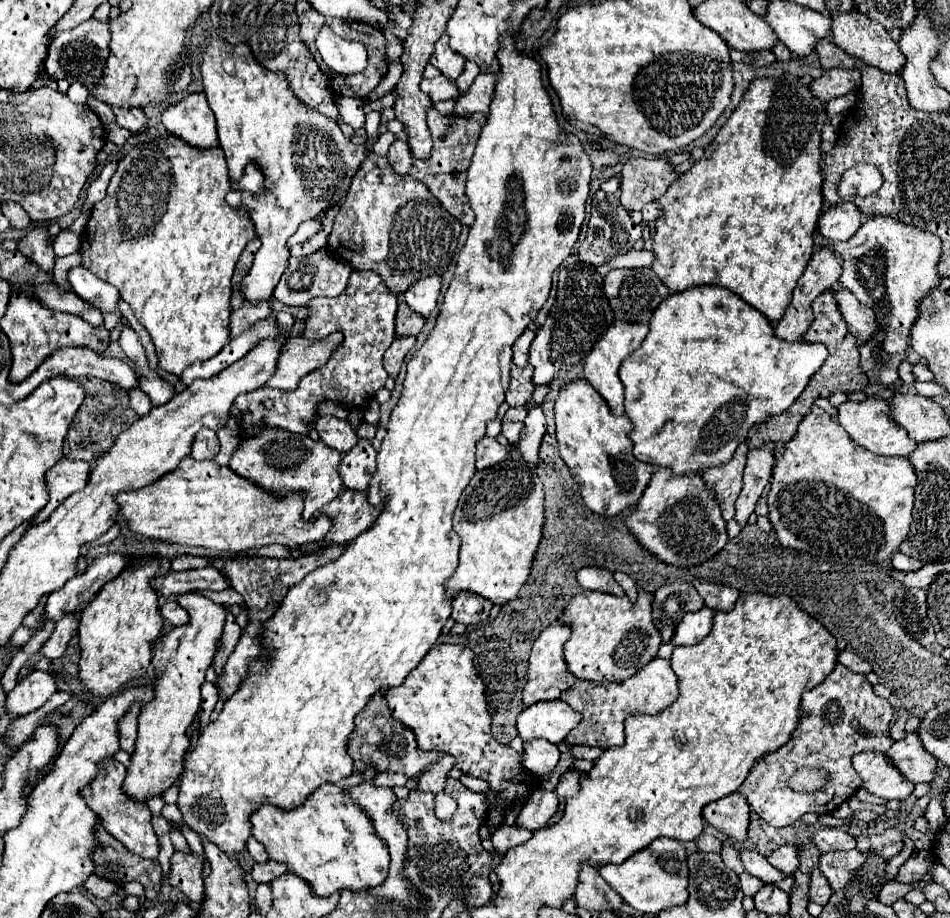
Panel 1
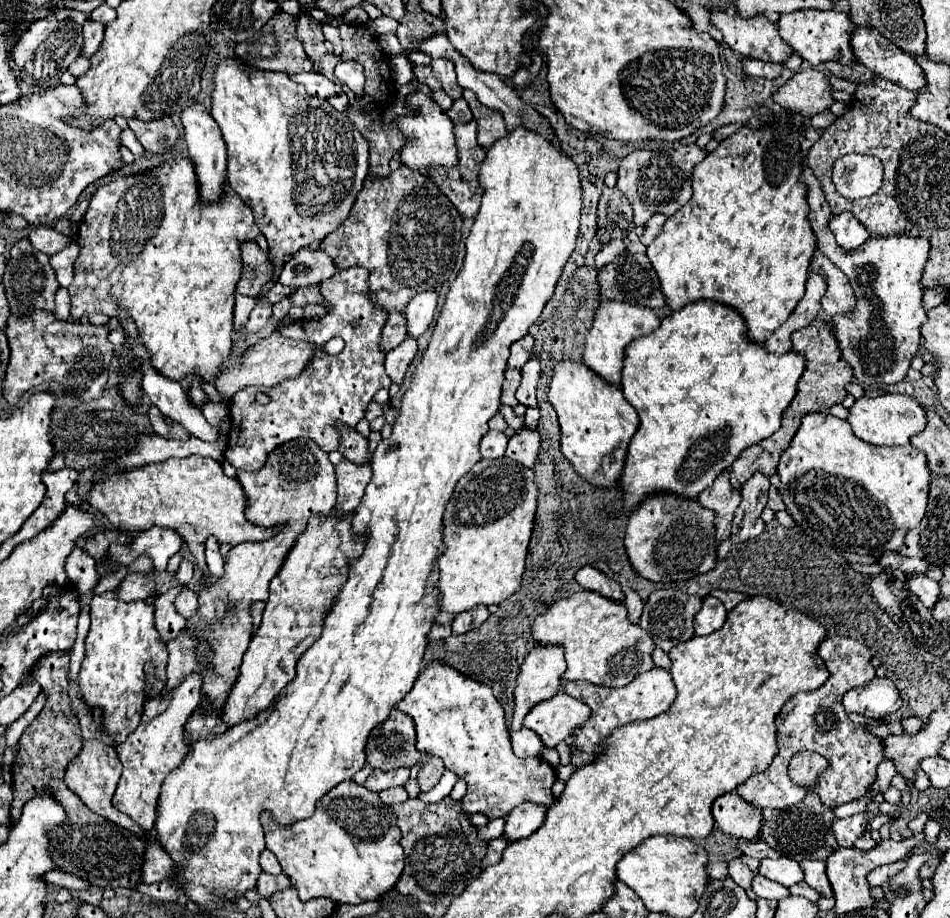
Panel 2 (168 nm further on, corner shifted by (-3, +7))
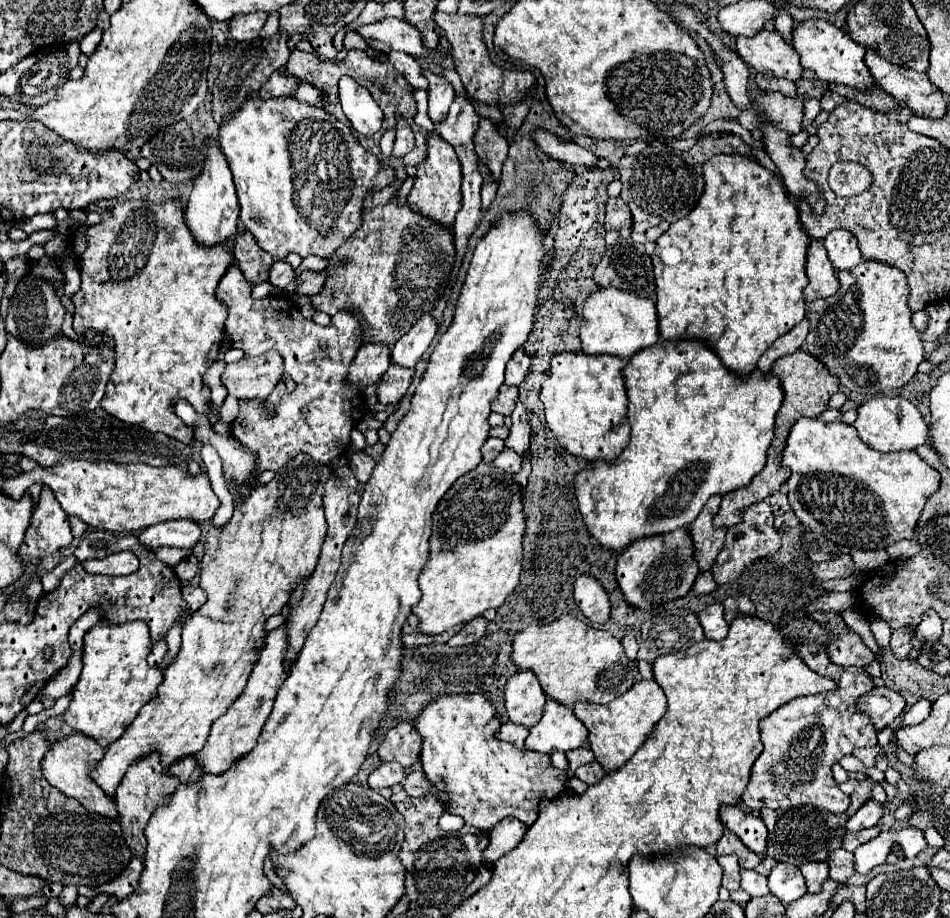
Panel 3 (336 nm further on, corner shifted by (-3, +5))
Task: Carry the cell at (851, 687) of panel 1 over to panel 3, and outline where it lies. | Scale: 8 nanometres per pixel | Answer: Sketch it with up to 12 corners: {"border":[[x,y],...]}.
{"border":[[824,645],[796,649],[838,687],[762,719],[764,751],[740,801],[752,811],[844,813],[832,765],[878,745],[854,709],[874,687]]}

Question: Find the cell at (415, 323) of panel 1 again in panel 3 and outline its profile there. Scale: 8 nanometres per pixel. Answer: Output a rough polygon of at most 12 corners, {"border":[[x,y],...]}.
{"border":[[364,343],[348,369],[350,383],[368,387],[390,365],[390,347]]}

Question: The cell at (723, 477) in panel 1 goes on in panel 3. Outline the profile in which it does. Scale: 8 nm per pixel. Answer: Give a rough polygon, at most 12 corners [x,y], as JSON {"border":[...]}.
{"border":[[720,495],[708,499],[690,525],[700,571],[724,547],[726,529],[714,527]]}

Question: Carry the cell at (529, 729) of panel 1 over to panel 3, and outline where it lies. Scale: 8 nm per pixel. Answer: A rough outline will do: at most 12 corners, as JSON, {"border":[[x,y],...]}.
{"border":[[548,699],[526,747],[578,749],[588,731],[572,707]]}

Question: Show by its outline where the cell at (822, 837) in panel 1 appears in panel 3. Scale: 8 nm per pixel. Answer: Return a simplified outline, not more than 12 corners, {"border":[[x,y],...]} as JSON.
{"border":[[866,801],[844,823],[846,833],[874,827],[884,805]]}

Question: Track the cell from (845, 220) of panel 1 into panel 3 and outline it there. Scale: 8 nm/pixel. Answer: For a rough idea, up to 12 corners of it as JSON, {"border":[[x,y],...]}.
{"border":[[830,231],[824,247],[836,271],[862,261],[850,231]]}

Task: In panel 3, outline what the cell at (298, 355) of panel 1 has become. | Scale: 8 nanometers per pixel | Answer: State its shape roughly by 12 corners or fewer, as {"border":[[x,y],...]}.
{"border":[[282,355],[226,363],[222,385],[236,399],[266,399],[282,377]]}

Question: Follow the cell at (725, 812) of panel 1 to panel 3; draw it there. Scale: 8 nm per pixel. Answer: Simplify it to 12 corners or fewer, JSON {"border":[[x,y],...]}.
{"border":[[740,805],[720,821],[754,853],[766,853],[766,825]]}

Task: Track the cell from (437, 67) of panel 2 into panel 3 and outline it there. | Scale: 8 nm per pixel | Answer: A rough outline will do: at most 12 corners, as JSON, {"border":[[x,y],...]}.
{"border":[[424,69],[428,87],[428,115],[432,123],[446,119],[456,99],[446,77]]}

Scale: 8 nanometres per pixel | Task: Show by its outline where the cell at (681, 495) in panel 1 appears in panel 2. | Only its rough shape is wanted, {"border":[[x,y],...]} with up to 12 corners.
{"border":[[648,497],[624,537],[636,575],[686,581],[716,565],[714,513]]}

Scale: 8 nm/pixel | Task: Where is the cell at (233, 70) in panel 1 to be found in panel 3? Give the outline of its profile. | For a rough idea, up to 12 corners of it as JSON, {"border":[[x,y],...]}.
{"border":[[248,95],[220,123],[240,223],[332,257],[394,181],[344,121]]}

